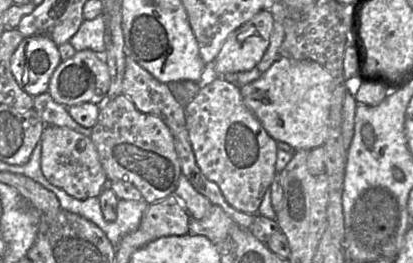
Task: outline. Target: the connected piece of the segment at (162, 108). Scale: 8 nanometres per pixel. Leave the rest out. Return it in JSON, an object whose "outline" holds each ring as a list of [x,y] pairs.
{"outline":[[[126,56],[125,74],[122,83],[123,94],[128,96],[136,108],[141,112],[148,113],[160,118],[170,129],[173,138],[175,150],[177,152],[181,172],[185,175],[193,187],[204,195],[213,205],[218,205],[233,221],[242,228],[248,229],[256,214],[244,213],[236,210],[228,204],[224,198],[219,186],[208,180],[199,168],[193,149],[189,140],[188,130],[185,119],[185,105],[179,102],[167,83],[163,83],[154,78],[149,72],[139,66],[133,58]]]}

